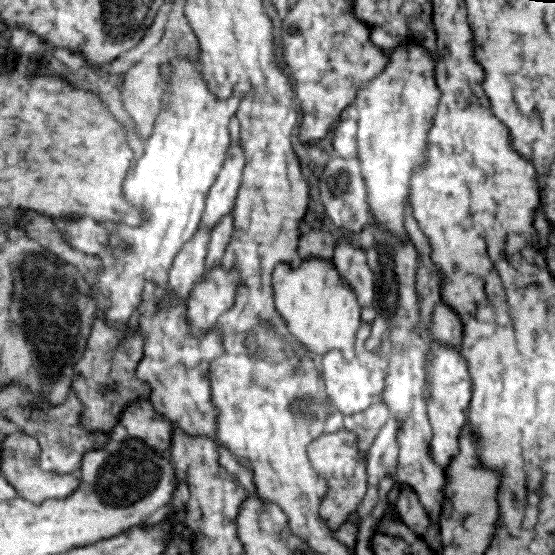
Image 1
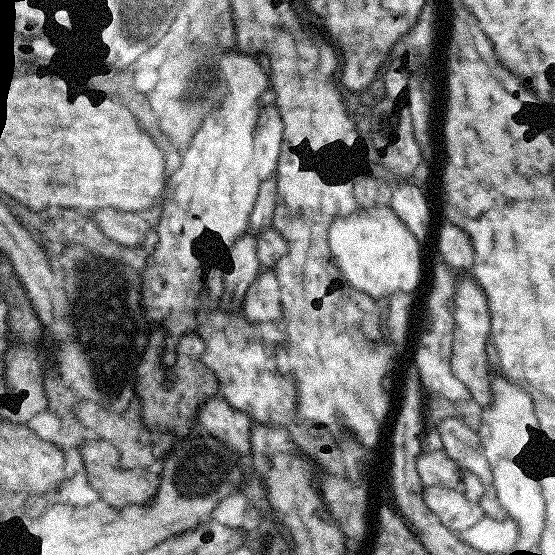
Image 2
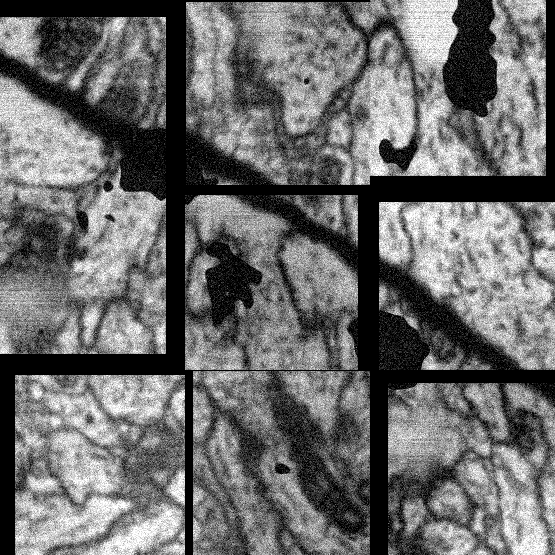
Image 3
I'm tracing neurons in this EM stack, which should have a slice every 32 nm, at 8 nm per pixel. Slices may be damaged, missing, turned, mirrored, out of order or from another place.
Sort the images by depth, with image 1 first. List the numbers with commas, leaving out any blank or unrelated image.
1, 2, 3

